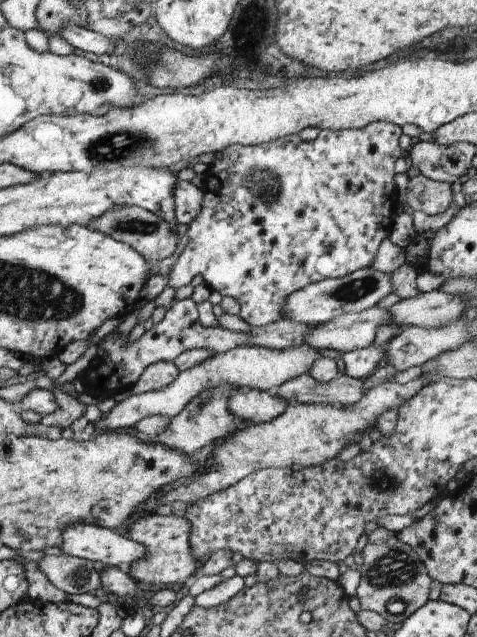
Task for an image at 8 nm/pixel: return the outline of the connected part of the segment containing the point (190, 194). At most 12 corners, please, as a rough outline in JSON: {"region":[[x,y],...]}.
{"region":[[178,179],[174,211],[179,224],[191,225],[202,210],[203,190]]}

